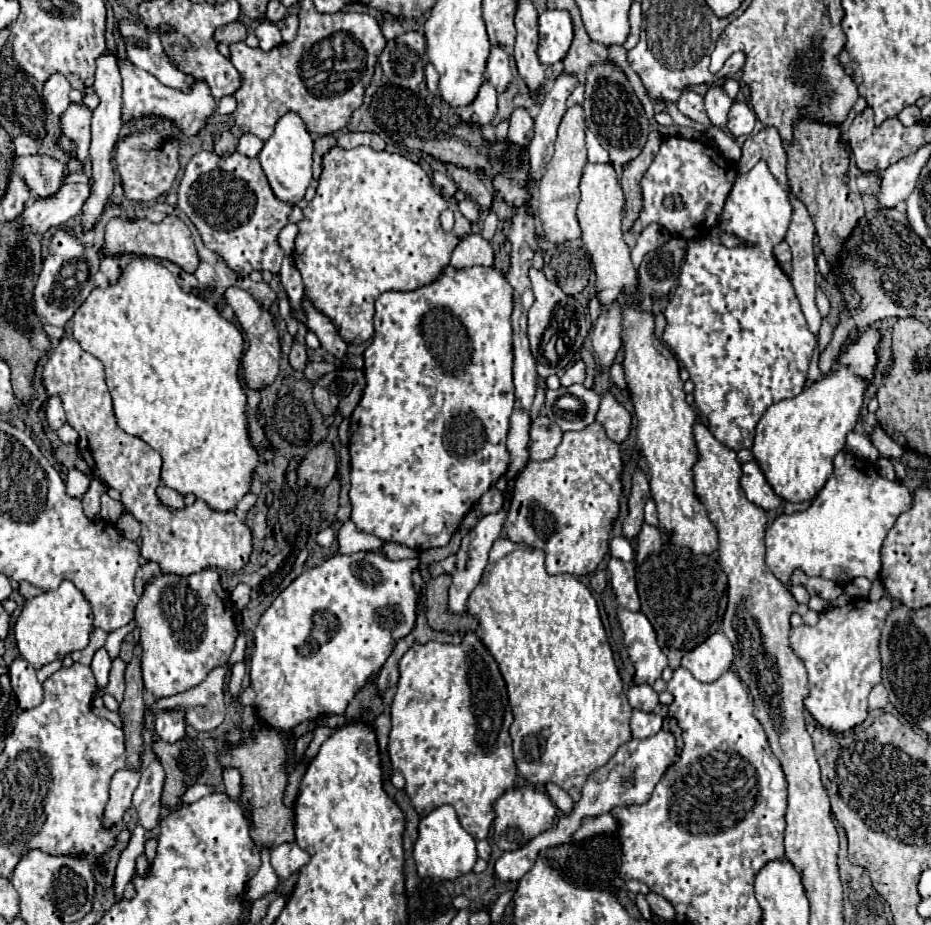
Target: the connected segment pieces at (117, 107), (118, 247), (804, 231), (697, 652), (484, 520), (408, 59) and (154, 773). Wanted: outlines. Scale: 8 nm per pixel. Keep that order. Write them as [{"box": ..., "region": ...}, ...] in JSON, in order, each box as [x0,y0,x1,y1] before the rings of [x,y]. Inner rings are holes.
[{"box":[80,52,122,230],"region":[[[104,52],[98,56],[96,62],[96,82],[94,82],[94,90],[100,98],[100,104],[92,110],[92,146],[90,146],[90,158],[92,158],[92,194],[86,200],[84,208],[82,208],[82,218],[80,218],[80,226],[84,230],[92,228],[94,222],[98,220],[98,216],[102,214],[104,202],[108,200],[110,192],[112,192],[112,178],[114,178],[114,168],[112,168],[112,152],[114,146],[120,138],[120,128],[122,128],[122,76],[118,70],[118,54],[112,52]]]},{"box":[106,216,200,274],"region":[[[168,216],[164,222],[154,224],[150,220],[120,220],[114,218],[110,220],[110,224],[106,226],[106,250],[110,256],[120,256],[120,254],[138,254],[138,256],[148,256],[148,258],[160,258],[160,260],[170,260],[174,264],[178,264],[182,270],[194,274],[194,270],[200,264],[194,240],[190,236],[188,226],[176,218],[176,216]]]},{"box":[786,194,822,334],"region":[[[790,194],[794,204],[794,216],[786,234],[786,242],[792,250],[792,284],[796,296],[802,304],[802,312],[808,320],[808,326],[818,334],[822,324],[822,314],[814,302],[814,284],[816,284],[816,260],[814,260],[814,224],[806,206]]]},{"box":[682,632,734,682],"region":[[[714,632],[706,642],[698,644],[682,656],[682,668],[690,670],[700,682],[714,682],[726,670],[730,670],[734,660],[734,648],[722,632]]]},{"box":[448,508,508,614],"region":[[[502,508],[496,514],[486,514],[480,518],[480,522],[462,538],[460,550],[456,552],[456,568],[452,572],[452,586],[450,586],[450,602],[448,602],[448,610],[454,614],[460,614],[466,610],[466,602],[470,592],[476,588],[476,584],[480,582],[480,576],[488,564],[488,552],[494,544],[494,540],[500,536],[504,520],[508,516],[508,508]]]},{"box":[378,30,426,88],"region":[[[408,30],[402,36],[388,40],[378,58],[384,76],[398,86],[416,88],[424,82],[426,40],[420,32]]]},{"box":[134,758,164,830],"region":[[[158,758],[142,770],[140,784],[134,792],[134,808],[138,812],[138,820],[146,830],[154,828],[160,818],[160,796],[164,786],[164,770]]]}]

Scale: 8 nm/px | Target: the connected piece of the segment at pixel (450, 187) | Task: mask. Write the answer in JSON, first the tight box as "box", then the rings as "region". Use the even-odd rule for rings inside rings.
{"box":[432,172,458,200],"region":[[[434,172],[432,180],[434,180],[434,184],[440,188],[440,192],[442,192],[442,196],[444,196],[446,200],[450,200],[450,198],[454,196],[454,192],[458,190],[456,184],[454,184],[454,180],[452,180],[448,174],[444,174],[444,172]]]}

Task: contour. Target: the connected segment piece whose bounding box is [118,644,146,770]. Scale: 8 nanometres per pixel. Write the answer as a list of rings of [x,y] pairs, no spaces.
[[[136,644],[134,646],[134,656],[132,656],[130,664],[126,666],[126,690],[124,690],[124,698],[120,702],[120,708],[118,708],[118,714],[124,722],[122,730],[126,734],[128,764],[134,770],[140,768],[142,716],[146,712],[144,684],[142,684],[142,672],[140,672],[140,656],[142,656],[142,648],[140,648],[140,644]]]

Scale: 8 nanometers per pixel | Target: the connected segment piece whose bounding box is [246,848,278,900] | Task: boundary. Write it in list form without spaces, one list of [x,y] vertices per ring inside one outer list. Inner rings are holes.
[[[264,848],[262,850],[262,866],[260,866],[258,874],[248,882],[246,894],[250,900],[258,900],[258,898],[266,896],[268,892],[272,892],[276,886],[278,886],[278,876],[274,874],[274,868],[270,866],[270,850]]]

